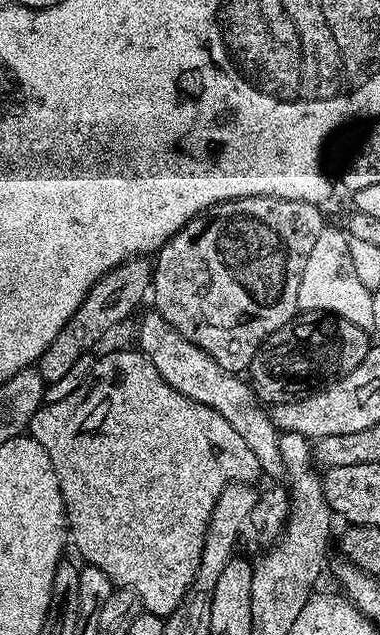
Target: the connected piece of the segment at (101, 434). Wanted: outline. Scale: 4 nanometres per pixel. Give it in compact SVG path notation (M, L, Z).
M138 349L111 351L100 359L96 358L81 385L77 385L77 389L73 389L69 397L44 403L37 409L37 413L33 413L29 434L32 439L37 440L41 449L45 449L45 453L49 453L49 461L53 461L53 473L57 473L61 497L67 510L69 539L73 547L75 543L79 550L78 558L84 564L101 569L101 573L108 575L116 588L137 593L142 610L164 617L173 614L182 605L185 593L191 587L197 565L201 561L201 549L205 545L205 533L209 517L213 513L213 505L217 505L217 497L221 497L228 483L254 484L255 478L260 478L261 475L257 457L253 457L253 449L245 445L241 433L237 433L237 429L233 429L233 425L229 425L229 421L225 421L221 413L177 393L177 389L173 389L163 380L155 366Z

